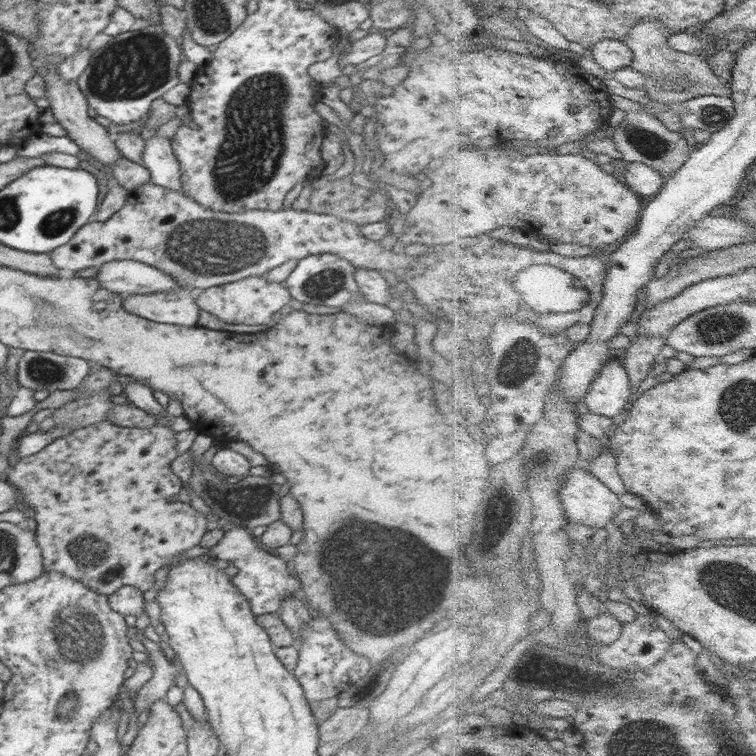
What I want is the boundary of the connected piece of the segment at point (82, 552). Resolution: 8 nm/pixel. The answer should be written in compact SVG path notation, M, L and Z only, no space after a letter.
M107 420L96 425L75 429L69 435L60 437L49 445L46 445L40 452L21 458L18 464L15 463L14 466L11 466L6 472L5 479L11 485L20 488L20 492L22 492L20 506L24 509L32 507L35 511L34 518L36 519L36 523L38 523L35 538L43 556L43 569L62 573L62 575L66 575L70 579L78 580L88 589L106 596L113 594L116 590L124 586L134 586L142 592L154 587L155 572L163 568L166 562L173 556L197 546L207 533L206 526L208 522L205 516L194 510L190 504L178 502L177 496L184 482L171 469L171 462L178 455L180 454L175 449L175 433L170 427L160 426L158 424L150 428L118 426Z

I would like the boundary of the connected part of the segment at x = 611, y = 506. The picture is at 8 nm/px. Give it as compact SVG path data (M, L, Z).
M581 465L567 474L561 488L561 497L570 520L595 529L610 525L614 518L626 508L617 492L614 492L610 486Z

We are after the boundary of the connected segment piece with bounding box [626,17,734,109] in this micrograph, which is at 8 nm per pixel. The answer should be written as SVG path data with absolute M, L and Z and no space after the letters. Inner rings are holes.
M648 17L634 26L632 34L626 41L635 53L632 67L649 80L646 96L650 96L656 103L665 104L666 108L673 109L676 105L702 96L733 97L732 82L727 83L718 74L714 74L714 70L712 70L705 55L680 52L670 46L668 39L670 36L662 26L661 20Z

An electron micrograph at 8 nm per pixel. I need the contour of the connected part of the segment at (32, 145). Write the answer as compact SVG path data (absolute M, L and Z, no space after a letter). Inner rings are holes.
M46 133L31 135L17 151L18 158L37 158L48 152L64 152L77 156L81 148L67 136L48 136Z

